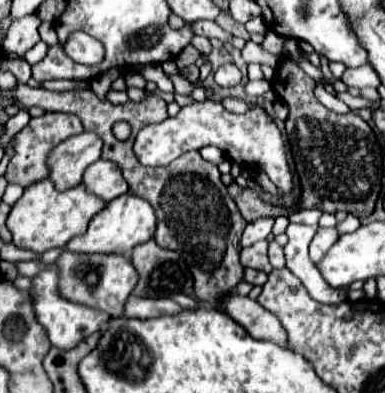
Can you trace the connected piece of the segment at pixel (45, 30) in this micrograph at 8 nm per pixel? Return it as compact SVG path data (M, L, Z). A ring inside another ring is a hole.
M42 23L42 25L40 25L40 37L42 37L42 41L48 43L48 45L56 45L56 43L58 43L58 37L56 37L56 31L54 31L52 23Z

